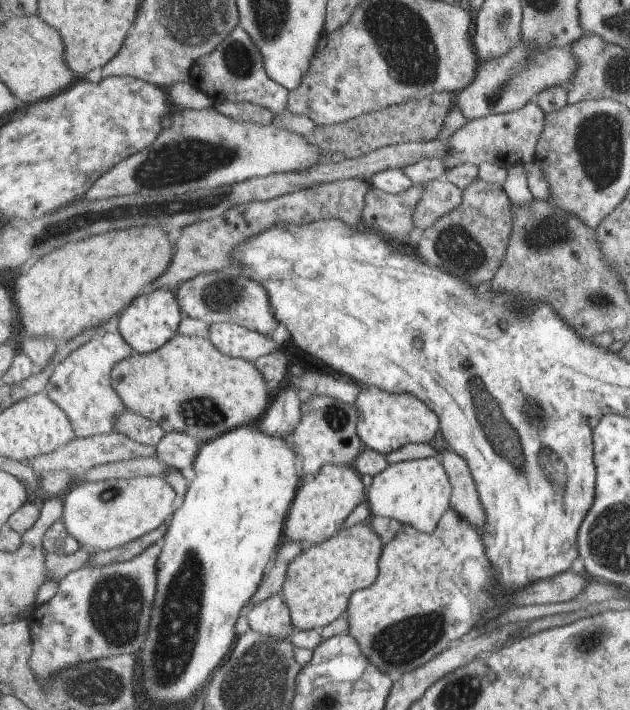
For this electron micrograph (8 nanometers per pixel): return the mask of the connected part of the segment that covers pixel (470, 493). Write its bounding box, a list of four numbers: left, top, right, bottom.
[439,448,487,532]

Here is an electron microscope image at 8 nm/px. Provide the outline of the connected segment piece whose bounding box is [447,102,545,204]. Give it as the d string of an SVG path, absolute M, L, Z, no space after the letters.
M535 102L525 104L525 108L519 108L517 112L485 116L481 120L469 120L469 124L465 124L465 128L461 128L461 132L457 132L457 136L449 140L455 154L447 160L447 168L463 164L475 164L479 168L483 162L493 162L499 168L505 168L505 180L501 186L505 196L513 204L517 202L527 204L533 196L529 194L525 164L535 160L535 148L537 140L541 138L543 126L545 126L545 114L537 108Z

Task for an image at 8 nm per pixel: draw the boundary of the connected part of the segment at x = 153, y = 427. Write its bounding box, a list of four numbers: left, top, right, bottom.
[117,412,169,448]

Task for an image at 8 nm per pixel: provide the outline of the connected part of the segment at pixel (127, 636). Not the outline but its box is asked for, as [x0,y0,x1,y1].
[29,542,163,680]

